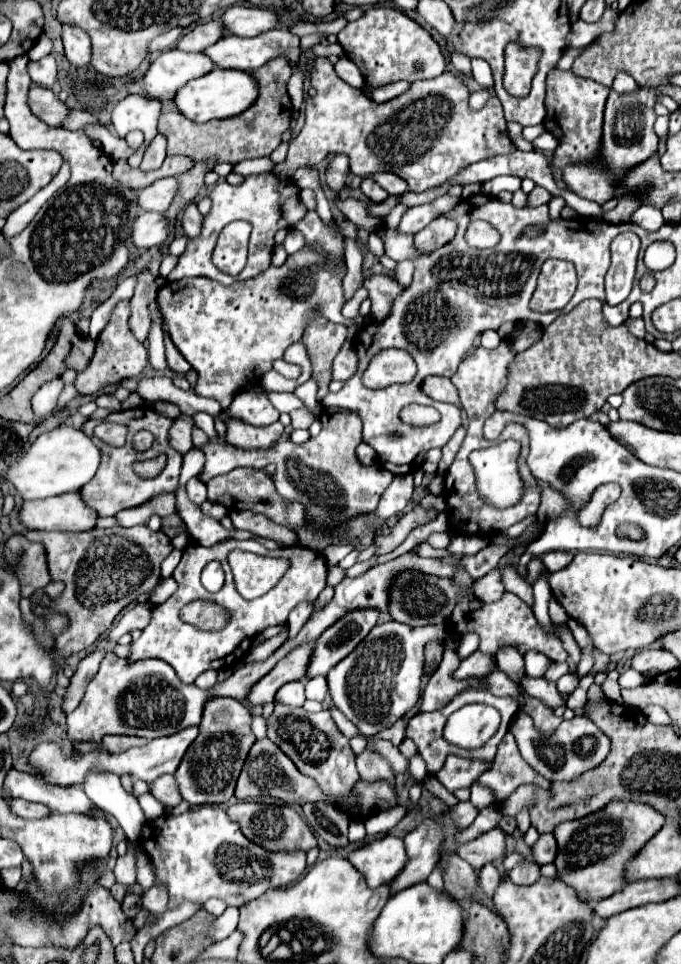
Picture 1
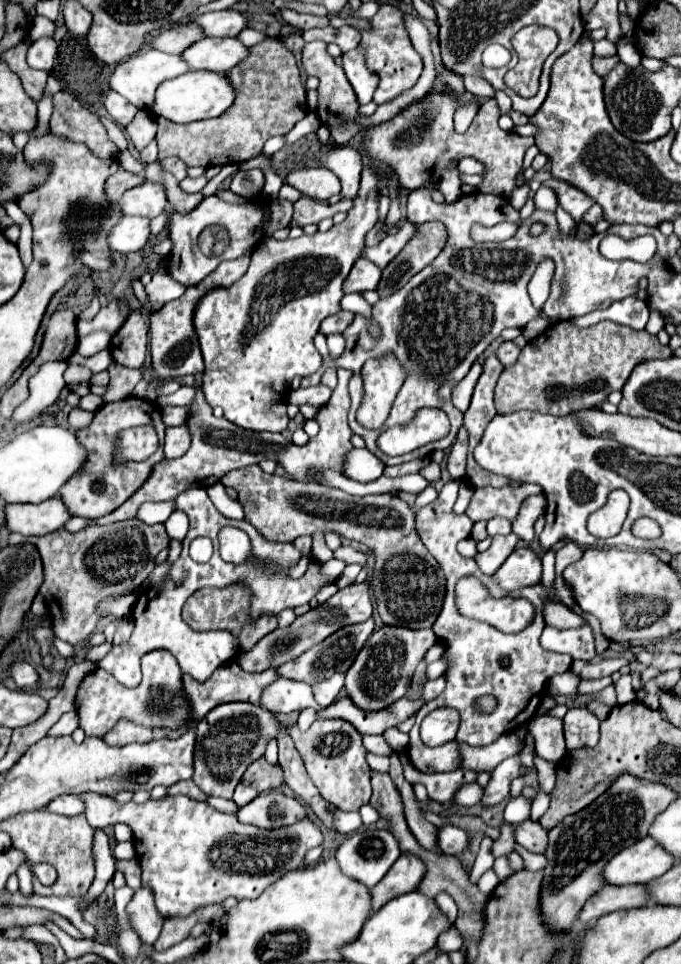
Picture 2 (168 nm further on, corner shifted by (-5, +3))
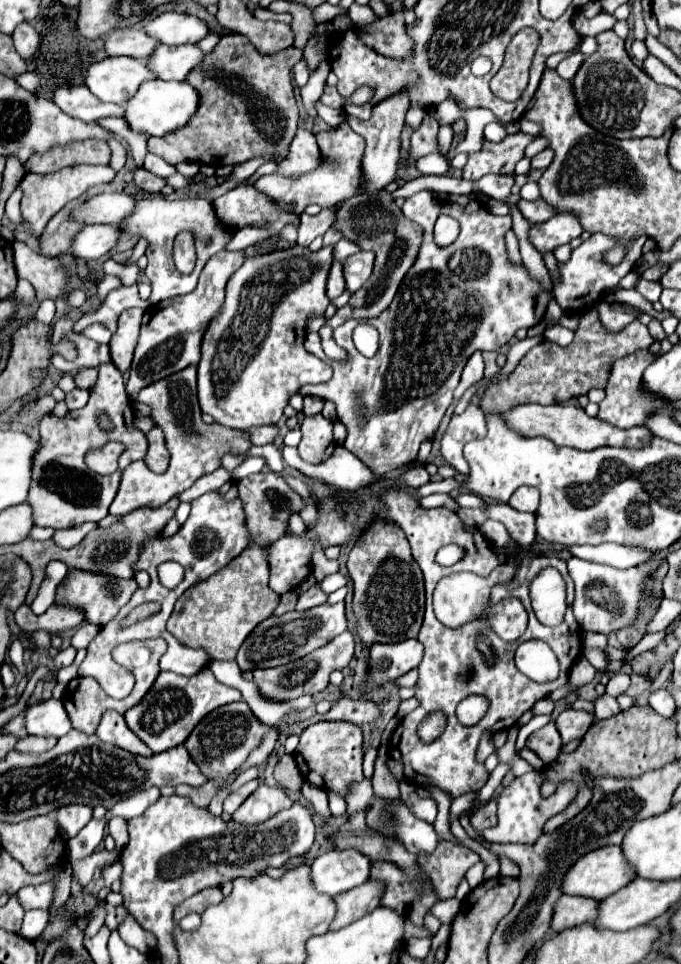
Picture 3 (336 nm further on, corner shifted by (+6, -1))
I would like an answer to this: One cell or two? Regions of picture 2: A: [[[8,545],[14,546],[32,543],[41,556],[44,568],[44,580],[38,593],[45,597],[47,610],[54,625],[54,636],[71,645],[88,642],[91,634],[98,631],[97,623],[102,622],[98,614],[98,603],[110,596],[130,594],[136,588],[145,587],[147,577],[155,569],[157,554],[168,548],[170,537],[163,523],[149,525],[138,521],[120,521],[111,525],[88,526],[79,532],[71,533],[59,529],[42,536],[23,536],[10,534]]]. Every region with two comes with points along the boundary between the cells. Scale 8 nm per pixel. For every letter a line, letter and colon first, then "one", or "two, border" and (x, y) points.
A: one

